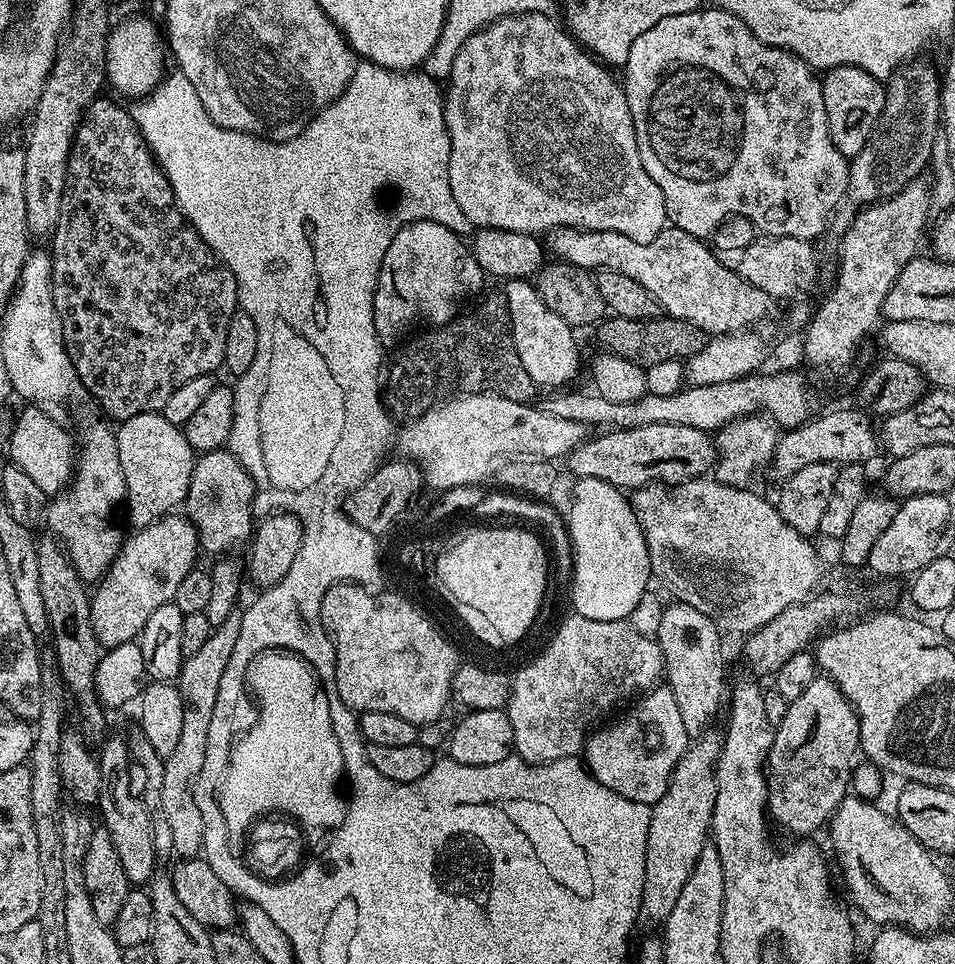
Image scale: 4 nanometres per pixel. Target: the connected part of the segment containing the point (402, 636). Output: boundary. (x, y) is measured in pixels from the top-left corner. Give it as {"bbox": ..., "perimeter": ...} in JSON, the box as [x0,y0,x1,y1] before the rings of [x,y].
{"bbox":[320,584,452,726],"perimeter":[[[335,584],[326,590],[326,598],[322,598],[320,617],[324,629],[334,637],[336,685],[340,701],[345,706],[357,714],[374,710],[382,710],[382,714],[398,714],[398,718],[406,718],[406,722],[417,726],[445,715],[444,707],[450,704],[452,694],[452,650],[408,604],[393,599],[393,596],[373,598],[360,589]]]}

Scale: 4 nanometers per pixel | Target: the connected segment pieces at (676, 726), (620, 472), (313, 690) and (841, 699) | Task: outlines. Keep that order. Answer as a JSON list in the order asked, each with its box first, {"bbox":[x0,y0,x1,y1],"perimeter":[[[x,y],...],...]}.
[{"bbox":[582,686,690,806],"perimeter":[[[657,686],[643,693],[636,702],[621,720],[605,723],[589,735],[582,760],[592,777],[614,790],[614,794],[651,806],[666,794],[666,786],[688,748],[690,737],[686,726],[682,726],[682,714],[671,688]]]},{"bbox":[566,424,718,490],"perimeter":[[[651,424],[637,428],[618,428],[601,431],[601,436],[585,439],[584,443],[576,447],[566,458],[568,468],[573,477],[598,478],[610,482],[621,490],[635,490],[643,488],[645,484],[681,484],[687,480],[699,480],[704,472],[713,467],[718,459],[718,453],[709,433],[694,430],[694,426],[681,424]]]},{"bbox":[218,648,346,845],"perimeter":[[[267,648],[246,666],[246,684],[249,689],[252,687],[252,692],[256,695],[260,713],[256,716],[256,725],[247,729],[249,738],[236,750],[235,760],[229,761],[228,773],[220,783],[218,793],[230,842],[236,845],[241,840],[240,833],[244,832],[248,821],[281,809],[285,809],[287,813],[296,813],[309,830],[339,828],[346,807],[341,791],[342,781],[345,779],[342,750],[338,746],[338,738],[334,738],[334,726],[330,722],[330,702],[326,702],[326,694],[318,686],[312,666],[287,650]]]},{"bbox":[766,675,860,838],"perimeter":[[[817,675],[816,680],[799,698],[790,701],[786,718],[775,725],[776,737],[766,753],[766,779],[768,781],[769,817],[776,820],[796,838],[808,838],[811,832],[831,821],[836,807],[849,795],[852,786],[852,773],[856,771],[860,750],[860,720],[852,703],[844,697],[834,680]]]}]

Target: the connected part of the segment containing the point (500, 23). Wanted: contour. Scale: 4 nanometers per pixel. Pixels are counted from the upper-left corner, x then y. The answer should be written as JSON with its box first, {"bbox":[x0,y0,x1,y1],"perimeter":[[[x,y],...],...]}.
{"bbox":[444,12,668,244],"perimeter":[[[540,12],[503,16],[493,24],[478,29],[465,42],[462,50],[458,50],[458,58],[454,58],[452,73],[446,81],[444,98],[446,130],[450,134],[450,190],[454,194],[454,202],[462,206],[462,214],[466,214],[469,225],[476,228],[497,228],[533,234],[547,234],[553,228],[585,228],[587,232],[626,234],[634,238],[634,242],[643,244],[654,242],[654,238],[658,238],[658,234],[663,232],[668,224],[666,202],[662,198],[662,190],[658,190],[658,182],[654,182],[654,178],[646,174],[646,166],[642,166],[634,118],[630,114],[621,81],[617,77],[615,80],[608,73],[611,71],[602,66],[601,61],[585,51],[569,35],[563,23],[555,24],[554,21],[552,16],[544,16]]]}

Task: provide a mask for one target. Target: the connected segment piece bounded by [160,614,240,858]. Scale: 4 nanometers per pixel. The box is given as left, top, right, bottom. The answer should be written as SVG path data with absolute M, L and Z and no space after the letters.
M233 614L226 622L214 628L210 638L196 651L185 656L180 668L178 687L182 694L182 735L173 753L164 757L162 774L162 798L160 809L170 822L170 831L174 837L173 853L180 858L196 858L204 851L202 846L202 810L198 810L196 801L196 783L198 774L202 774L202 762L206 759L206 734L210 731L210 722L214 717L214 702L218 698L218 686L222 679L222 670L230 663L230 654L234 654L234 645L238 643L240 616Z

